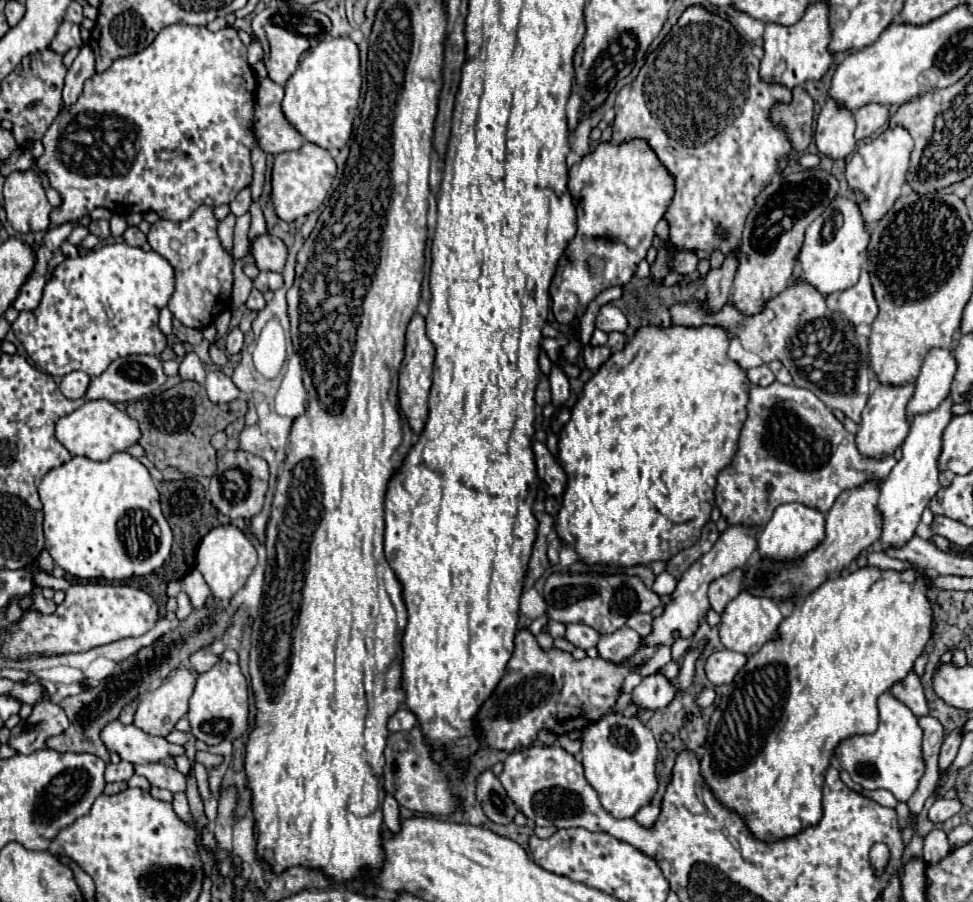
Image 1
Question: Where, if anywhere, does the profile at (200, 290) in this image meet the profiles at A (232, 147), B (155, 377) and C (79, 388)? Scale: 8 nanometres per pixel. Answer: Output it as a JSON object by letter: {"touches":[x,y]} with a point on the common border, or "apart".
{"A":{"touches":[190,216]},"B":"apart","C":"apart"}

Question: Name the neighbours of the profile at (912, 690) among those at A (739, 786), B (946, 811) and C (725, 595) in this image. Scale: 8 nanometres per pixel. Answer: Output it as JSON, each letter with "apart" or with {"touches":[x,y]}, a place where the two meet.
{"A":{"touches":[899,679]},"B":"apart","C":"apart"}

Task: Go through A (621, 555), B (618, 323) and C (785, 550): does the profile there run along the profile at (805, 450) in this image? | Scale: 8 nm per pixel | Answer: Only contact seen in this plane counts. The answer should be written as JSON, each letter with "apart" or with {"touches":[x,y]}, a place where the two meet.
{"A":{"touches":[736,448]},"B":"apart","C":{"touches":[790,502]}}

